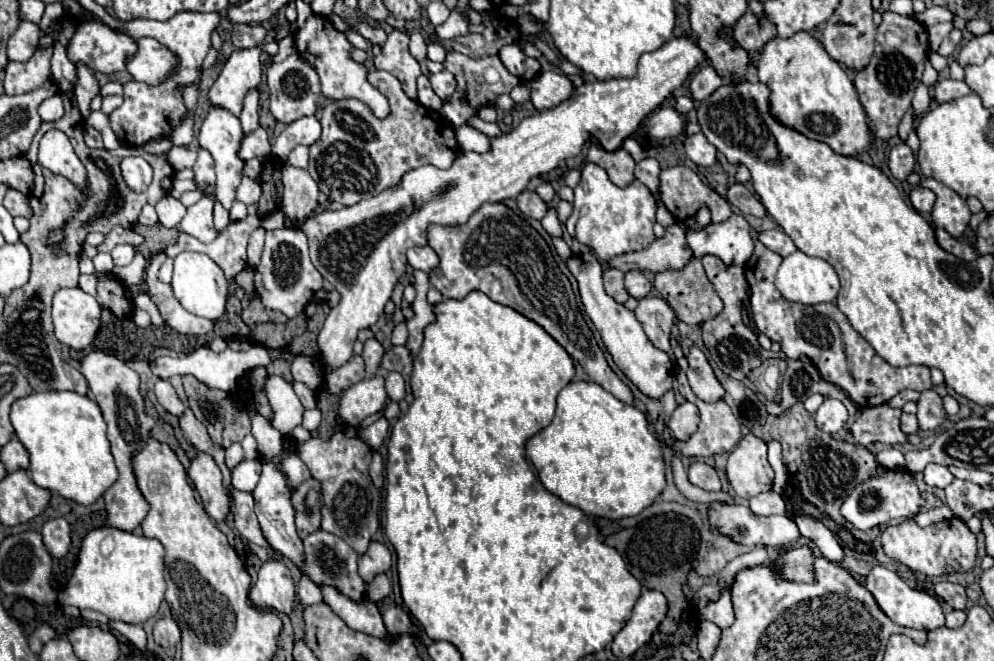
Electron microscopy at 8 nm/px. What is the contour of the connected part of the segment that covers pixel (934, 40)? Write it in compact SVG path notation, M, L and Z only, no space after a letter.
M939 22L939 24L933 24L927 28L927 34L929 34L929 50L931 52L937 52L941 40L953 30L953 22Z

